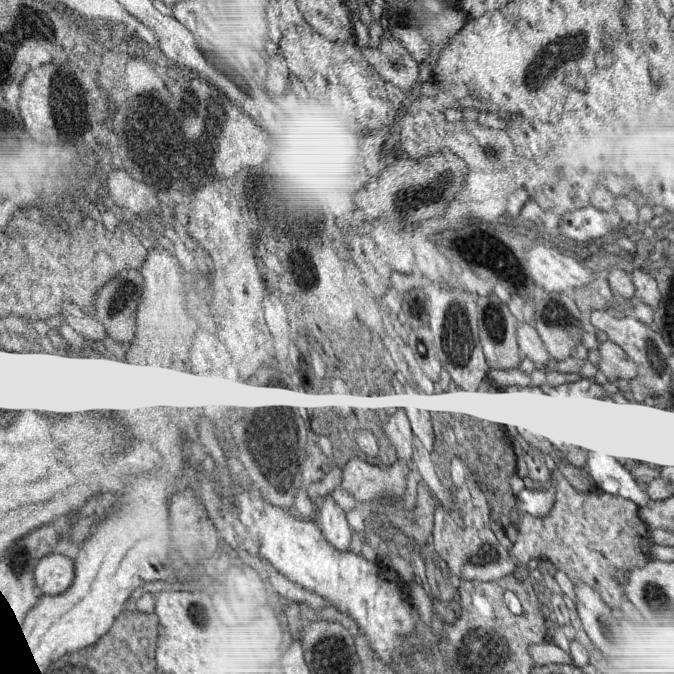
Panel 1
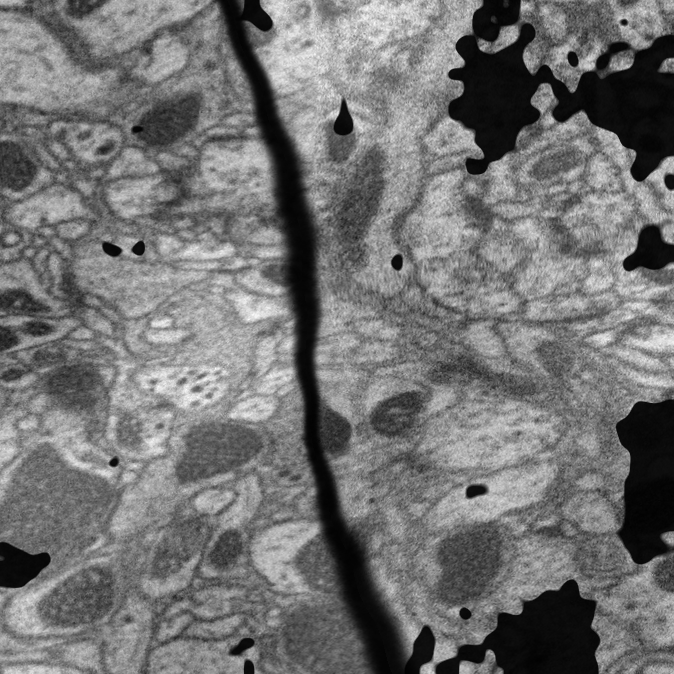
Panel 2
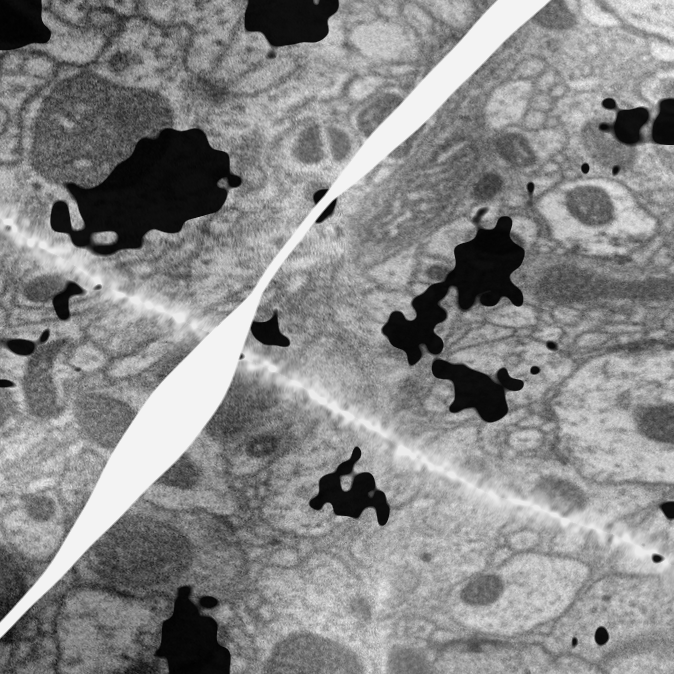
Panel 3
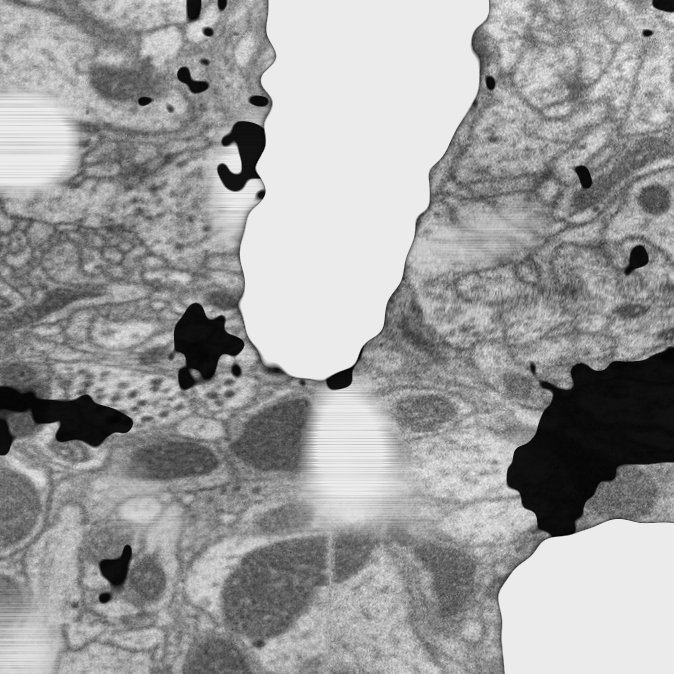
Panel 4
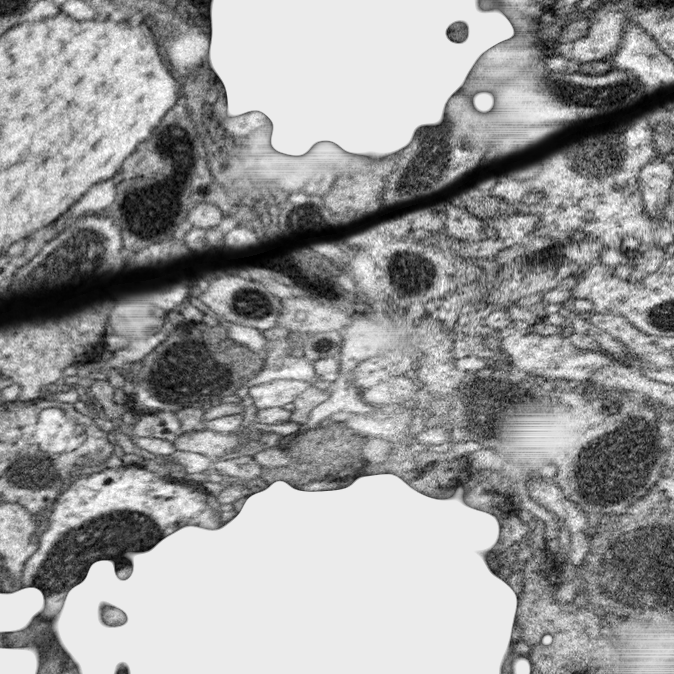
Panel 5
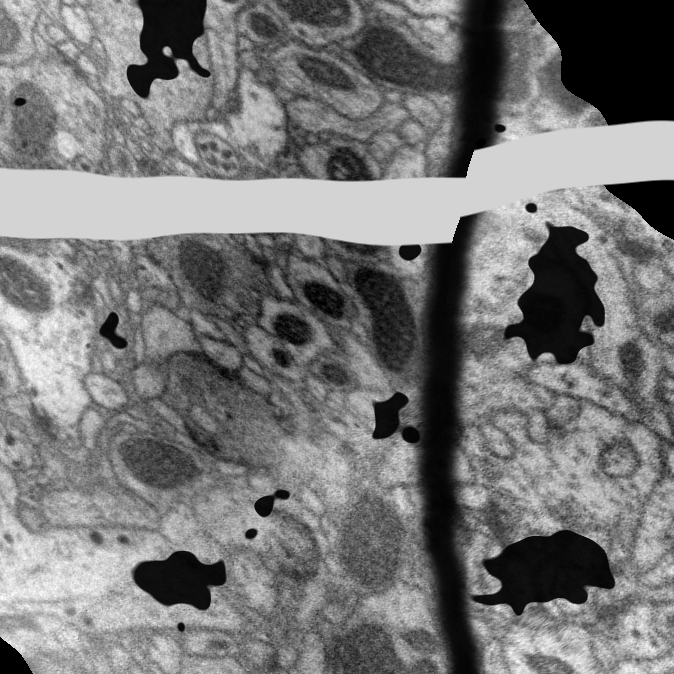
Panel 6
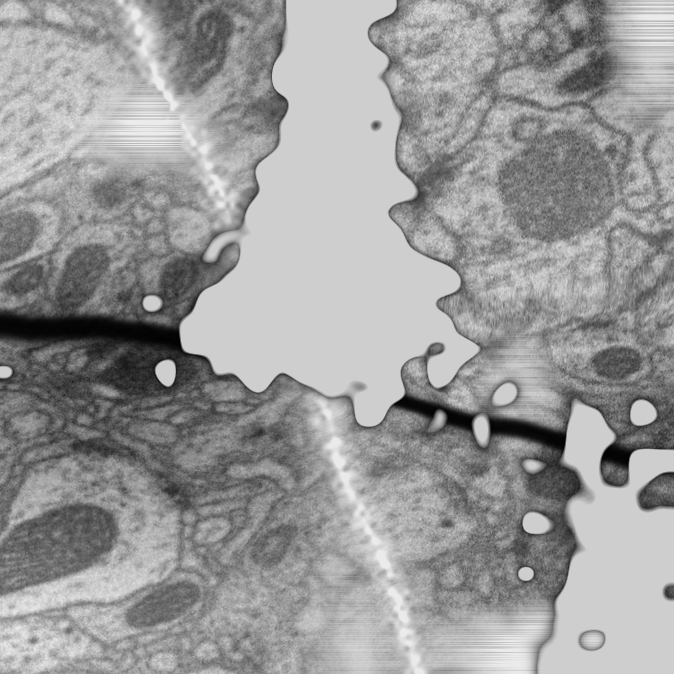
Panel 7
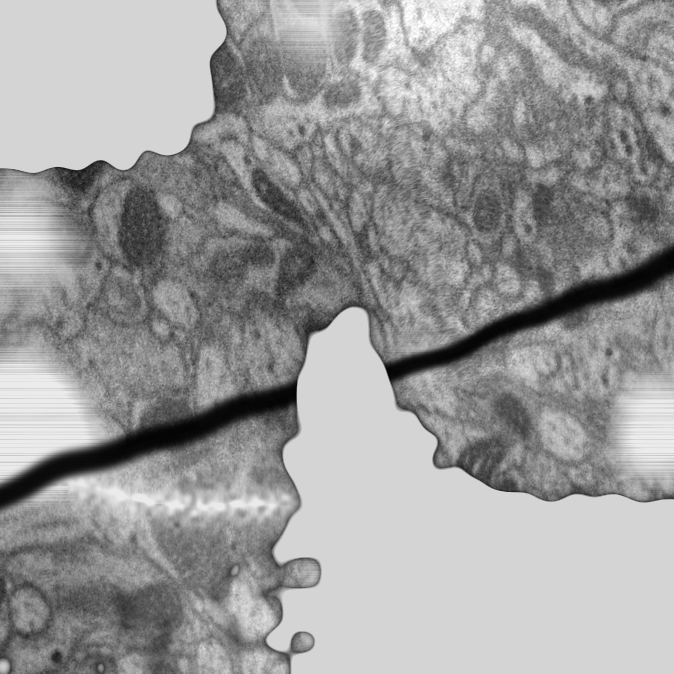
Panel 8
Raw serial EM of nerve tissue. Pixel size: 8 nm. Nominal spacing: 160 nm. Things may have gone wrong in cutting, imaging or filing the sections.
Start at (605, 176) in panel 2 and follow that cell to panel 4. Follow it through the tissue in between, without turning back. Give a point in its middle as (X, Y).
(661, 208)

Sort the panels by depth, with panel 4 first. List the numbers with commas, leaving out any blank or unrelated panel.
4, 2, 8, 1, 6, 5, 7, 3

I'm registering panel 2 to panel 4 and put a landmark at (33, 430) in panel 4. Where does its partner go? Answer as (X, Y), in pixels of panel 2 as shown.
(96, 430)

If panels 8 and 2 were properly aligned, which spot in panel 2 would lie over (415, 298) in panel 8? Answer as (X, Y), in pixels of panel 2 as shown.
(479, 286)

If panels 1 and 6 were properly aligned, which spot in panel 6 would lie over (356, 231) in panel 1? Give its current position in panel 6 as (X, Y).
(382, 460)

